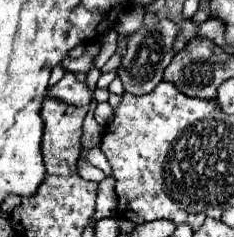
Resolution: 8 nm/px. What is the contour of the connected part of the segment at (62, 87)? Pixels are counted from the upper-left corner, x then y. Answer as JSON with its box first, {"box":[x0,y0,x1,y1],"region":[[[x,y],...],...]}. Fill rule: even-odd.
{"box":[49,73,93,105],"region":[[[65,73],[65,77],[49,89],[49,95],[55,95],[55,99],[63,99],[65,103],[75,103],[75,105],[89,105],[93,99],[93,93],[85,83],[77,81],[73,73]]]}

